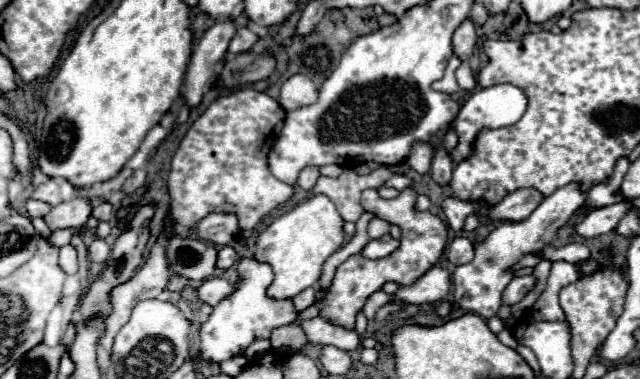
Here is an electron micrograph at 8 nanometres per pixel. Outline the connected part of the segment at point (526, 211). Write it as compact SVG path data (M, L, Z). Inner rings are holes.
M523 188L523 190L515 190L513 194L505 196L497 206L493 206L487 214L487 218L491 222L499 222L499 220L511 220L511 222L519 222L525 220L543 200L543 196L535 190L535 188Z

